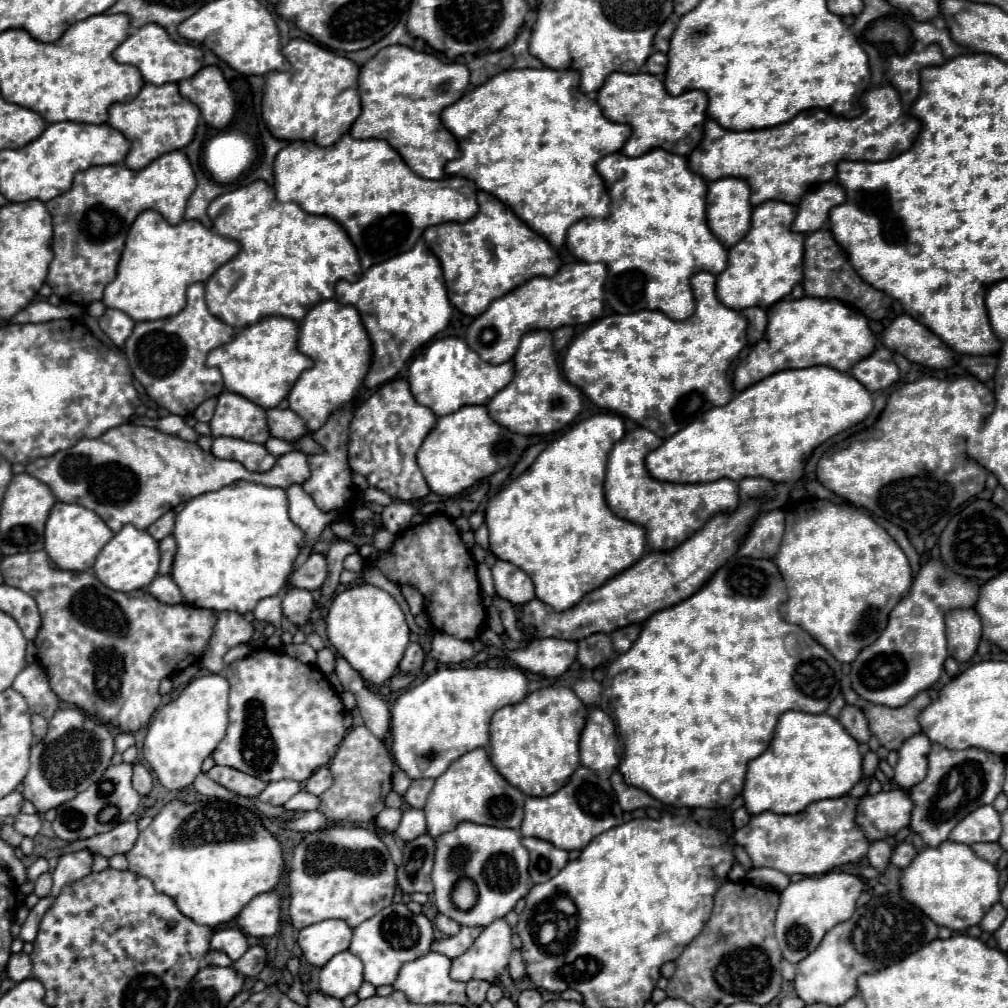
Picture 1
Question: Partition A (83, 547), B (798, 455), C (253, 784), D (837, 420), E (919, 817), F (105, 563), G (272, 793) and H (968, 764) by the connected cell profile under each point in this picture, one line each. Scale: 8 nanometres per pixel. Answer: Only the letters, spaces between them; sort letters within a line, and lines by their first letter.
A
B D
C
E H
F
G

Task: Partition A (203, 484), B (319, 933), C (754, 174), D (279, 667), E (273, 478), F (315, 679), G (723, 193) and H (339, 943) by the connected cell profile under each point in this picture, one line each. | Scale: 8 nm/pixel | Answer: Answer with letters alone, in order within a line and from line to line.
A E
B H
C
D F
G

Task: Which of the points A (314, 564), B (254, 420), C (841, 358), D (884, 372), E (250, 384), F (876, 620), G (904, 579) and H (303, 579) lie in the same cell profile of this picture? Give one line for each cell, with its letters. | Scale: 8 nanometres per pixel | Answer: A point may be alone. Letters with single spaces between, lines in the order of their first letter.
A H
B
C
D
E
F G

